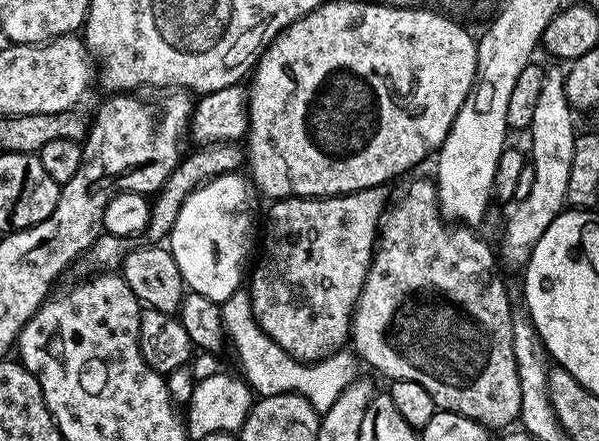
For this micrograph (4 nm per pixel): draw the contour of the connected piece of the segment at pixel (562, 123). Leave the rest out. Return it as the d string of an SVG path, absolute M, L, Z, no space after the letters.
M549 63L543 69L539 99L533 109L528 127L530 150L528 158L534 168L534 183L526 198L517 201L504 226L498 256L506 267L521 269L530 259L530 248L539 242L555 216L561 214L566 206L569 173L575 151L577 129L574 130L574 112L567 100L565 69L559 63Z

